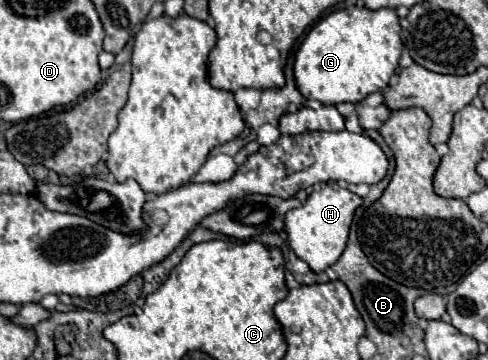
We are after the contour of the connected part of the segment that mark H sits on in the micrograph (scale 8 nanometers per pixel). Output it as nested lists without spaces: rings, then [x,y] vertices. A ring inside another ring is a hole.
[[[335,181],[319,185],[299,209],[291,209],[285,215],[285,231],[289,235],[289,247],[315,273],[325,271],[327,267],[337,263],[341,253],[345,251],[347,237],[349,237],[349,227],[351,227],[355,209],[361,203],[363,203],[361,197],[357,197],[349,189],[339,187]]]

